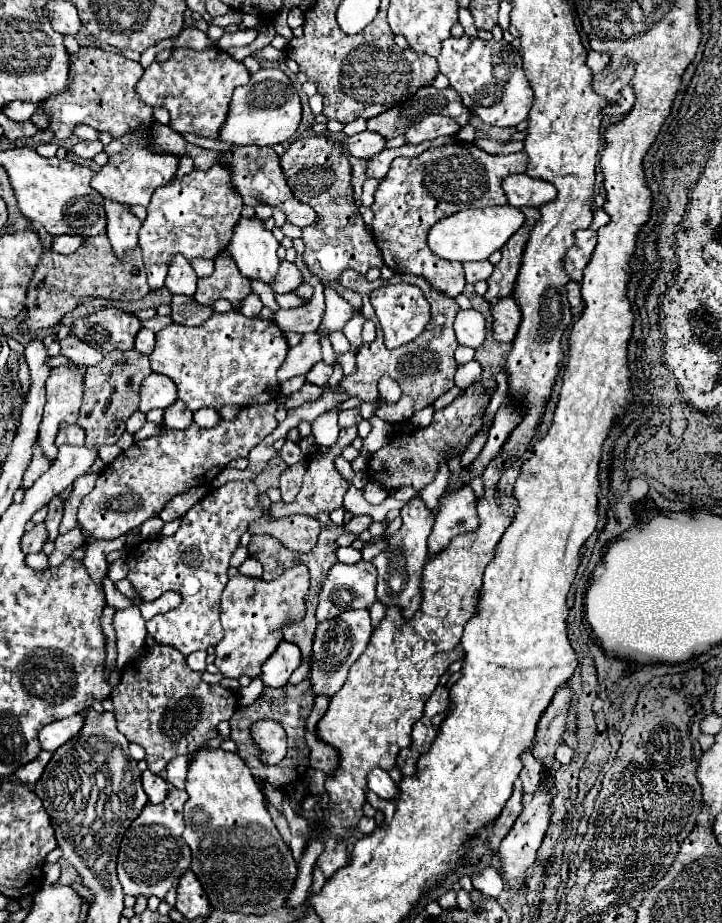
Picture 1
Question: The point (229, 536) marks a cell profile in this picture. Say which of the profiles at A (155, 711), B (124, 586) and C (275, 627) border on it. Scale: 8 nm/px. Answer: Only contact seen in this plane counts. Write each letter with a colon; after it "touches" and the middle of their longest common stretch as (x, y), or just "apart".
A: touches (167, 644)
B: touches (134, 588)
C: touches (219, 612)

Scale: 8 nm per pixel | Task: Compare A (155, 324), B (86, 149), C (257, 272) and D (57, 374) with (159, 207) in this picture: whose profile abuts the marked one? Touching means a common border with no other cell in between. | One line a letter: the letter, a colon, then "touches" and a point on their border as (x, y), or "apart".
A: apart
B: apart
C: touches (232, 232)
D: apart

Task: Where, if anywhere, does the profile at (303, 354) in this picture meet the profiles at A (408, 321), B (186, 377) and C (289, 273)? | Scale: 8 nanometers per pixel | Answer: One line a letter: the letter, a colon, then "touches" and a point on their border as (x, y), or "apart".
A: apart
B: touches (281, 365)
C: apart

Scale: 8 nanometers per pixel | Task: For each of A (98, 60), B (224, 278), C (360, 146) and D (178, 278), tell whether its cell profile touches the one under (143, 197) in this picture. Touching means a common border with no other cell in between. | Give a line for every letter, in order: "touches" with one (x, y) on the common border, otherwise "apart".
A: touches (132, 130)
B: apart
C: apart
D: apart

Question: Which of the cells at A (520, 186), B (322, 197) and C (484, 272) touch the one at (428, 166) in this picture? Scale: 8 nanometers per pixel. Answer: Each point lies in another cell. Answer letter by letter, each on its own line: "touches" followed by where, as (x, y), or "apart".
A: touches (502, 186)
B: touches (378, 248)
C: touches (463, 273)

